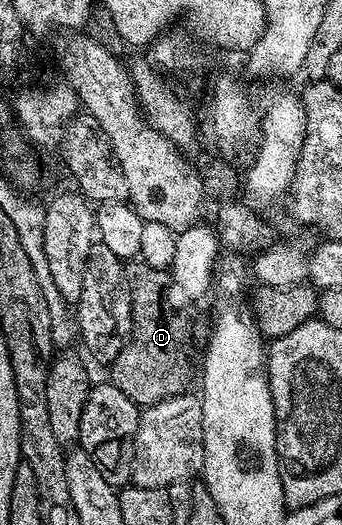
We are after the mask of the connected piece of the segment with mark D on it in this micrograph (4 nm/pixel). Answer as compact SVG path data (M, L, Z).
M142 260L126 261L124 268L131 296L133 332L108 367L107 378L123 396L144 408L186 393L190 389L189 381L195 378L195 362L189 359L188 324L165 303L165 289L171 286L170 271L149 267Z

